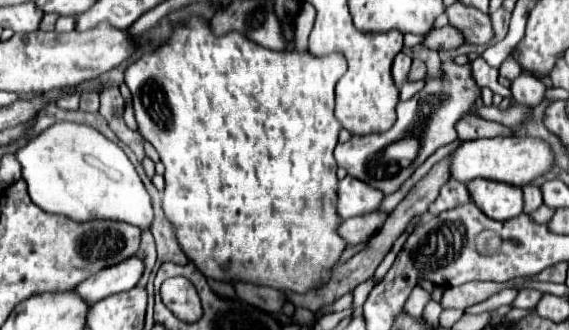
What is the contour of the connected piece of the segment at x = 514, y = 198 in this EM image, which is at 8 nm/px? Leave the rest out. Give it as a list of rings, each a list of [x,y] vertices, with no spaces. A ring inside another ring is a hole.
[[[477,178],[467,186],[473,202],[493,220],[509,220],[523,214],[523,188]]]

